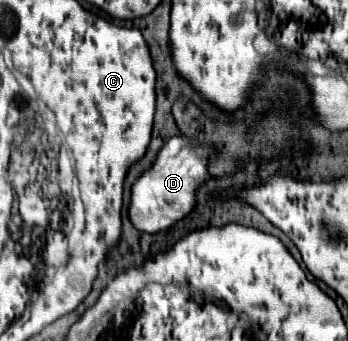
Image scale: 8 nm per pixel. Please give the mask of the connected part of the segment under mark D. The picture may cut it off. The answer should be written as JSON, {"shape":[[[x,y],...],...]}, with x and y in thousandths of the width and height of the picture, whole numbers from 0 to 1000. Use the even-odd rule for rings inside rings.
{"shape":[[[491,402],[451,449],[440,484],[405,507],[376,554],[371,642],[388,672],[411,683],[451,683],[486,672],[526,642],[560,601],[560,554],[595,525],[595,466],[606,431],[578,431],[537,402]]]}

